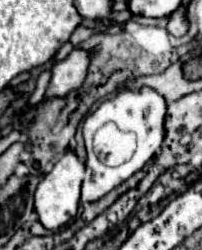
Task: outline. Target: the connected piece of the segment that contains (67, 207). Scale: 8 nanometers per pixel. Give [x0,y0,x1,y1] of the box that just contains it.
[34,151,84,229]

